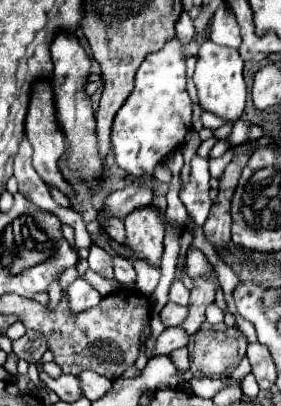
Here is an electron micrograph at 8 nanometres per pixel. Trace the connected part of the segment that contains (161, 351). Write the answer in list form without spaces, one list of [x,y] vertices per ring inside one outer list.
[[[168,327],[168,329],[164,329],[164,331],[156,337],[152,355],[170,355],[174,349],[186,347],[186,345],[188,345],[188,339],[190,339],[190,337],[184,333],[182,327]]]

